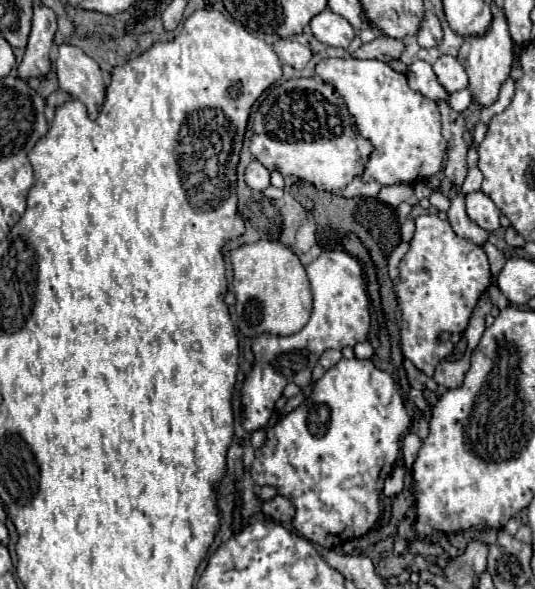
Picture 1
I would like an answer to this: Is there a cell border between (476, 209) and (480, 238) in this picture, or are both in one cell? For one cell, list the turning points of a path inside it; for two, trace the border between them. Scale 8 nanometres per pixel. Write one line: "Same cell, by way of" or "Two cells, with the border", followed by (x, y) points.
Two cells, with the border (466, 196), (465, 203), (469, 219), (471, 219), (473, 223), (479, 225), (481, 229), (485, 229), (485, 231), (488, 231), (490, 233)

